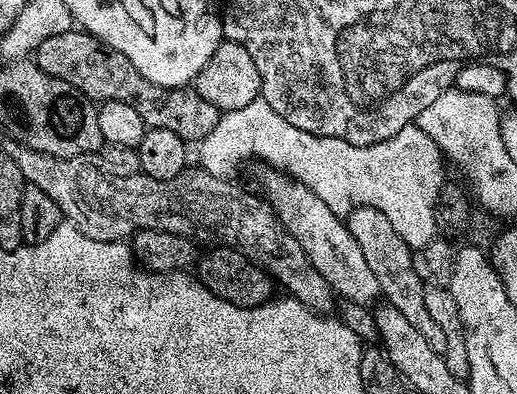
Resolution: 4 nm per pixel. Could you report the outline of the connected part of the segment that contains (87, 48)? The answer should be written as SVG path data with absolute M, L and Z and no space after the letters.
M84 29L59 33L59 37L47 37L47 41L37 47L35 61L39 69L67 81L67 85L75 85L75 89L79 89L88 99L123 101L131 105L139 117L143 117L146 128L171 129L171 133L179 133L179 137L186 141L205 139L221 120L222 112L211 105L211 101L205 101L197 91L188 86L164 87L147 81L147 77L140 75L135 65L123 57L123 53L99 42Z

